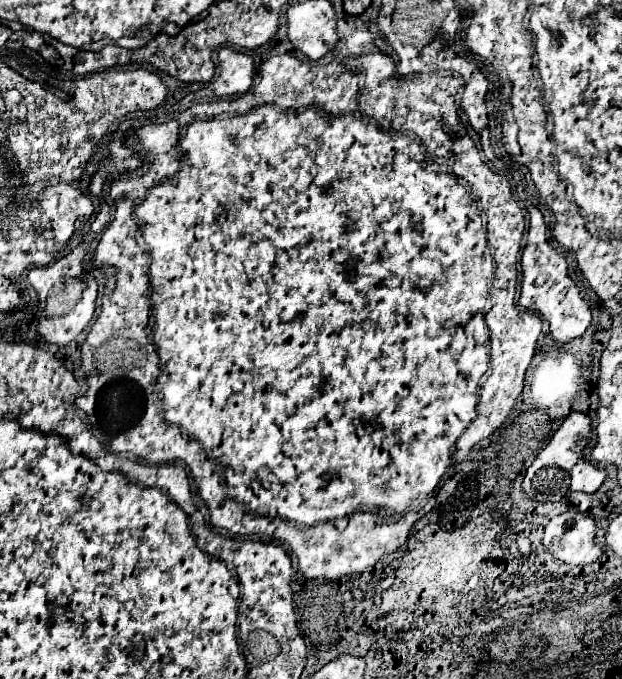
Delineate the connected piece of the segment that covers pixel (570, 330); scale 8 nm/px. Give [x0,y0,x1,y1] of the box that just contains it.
[518,209,592,345]

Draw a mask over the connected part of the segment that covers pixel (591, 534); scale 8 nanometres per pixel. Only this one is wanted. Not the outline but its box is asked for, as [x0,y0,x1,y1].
[544,511,602,565]

